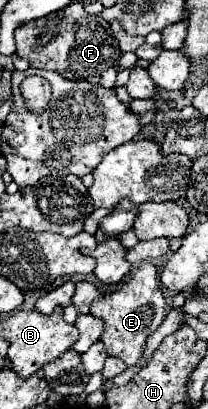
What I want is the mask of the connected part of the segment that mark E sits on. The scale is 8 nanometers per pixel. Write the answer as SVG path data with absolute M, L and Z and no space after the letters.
M142 262L134 276L120 286L120 290L108 292L100 300L92 302L90 314L94 318L104 320L104 332L100 340L104 342L108 356L116 356L124 360L128 366L136 364L142 356L148 336L156 332L156 328L162 324L166 316L166 298L162 292L156 266L150 262Z

